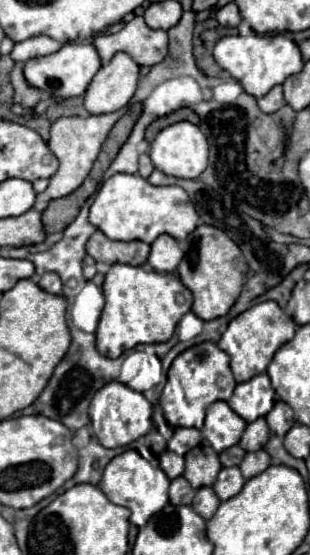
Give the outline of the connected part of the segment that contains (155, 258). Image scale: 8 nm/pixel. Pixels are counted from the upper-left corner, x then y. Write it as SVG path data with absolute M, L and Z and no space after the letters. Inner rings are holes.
M161 234L153 244L151 244L151 254L149 254L149 264L157 272L175 272L179 262L183 258L183 252L169 234Z

